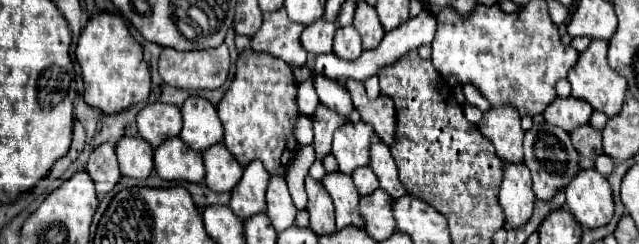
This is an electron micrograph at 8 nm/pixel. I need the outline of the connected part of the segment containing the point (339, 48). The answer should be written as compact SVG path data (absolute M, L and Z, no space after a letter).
M353 26L337 28L335 40L333 40L333 52L343 60L357 60L363 52L361 48L361 34Z

